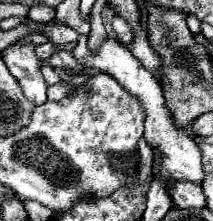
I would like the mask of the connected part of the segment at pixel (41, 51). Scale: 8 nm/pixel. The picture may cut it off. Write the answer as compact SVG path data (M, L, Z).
M44 43L44 45L38 45L36 47L36 57L38 59L48 59L50 55L54 55L54 51L58 51L58 49L72 49L74 45L72 43L68 43L68 45L64 45L64 47L54 47L54 45L50 45L50 43Z

